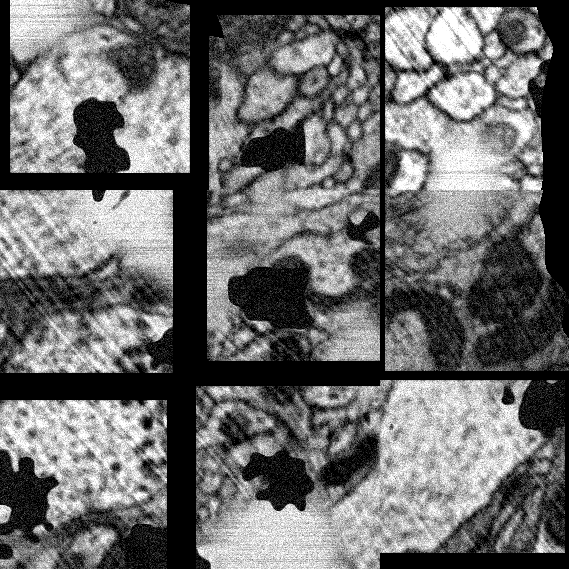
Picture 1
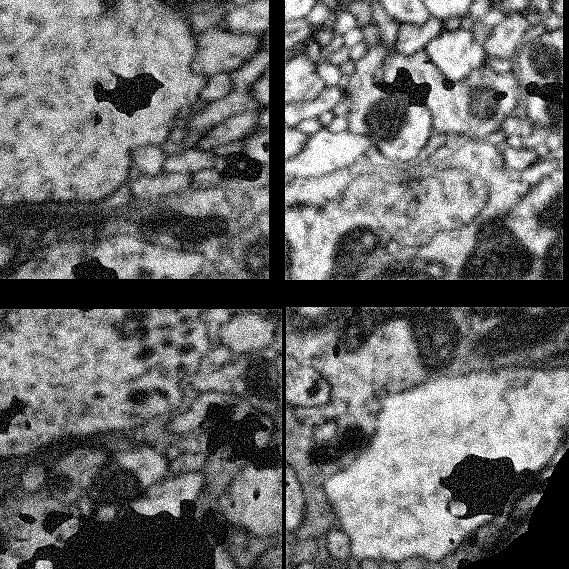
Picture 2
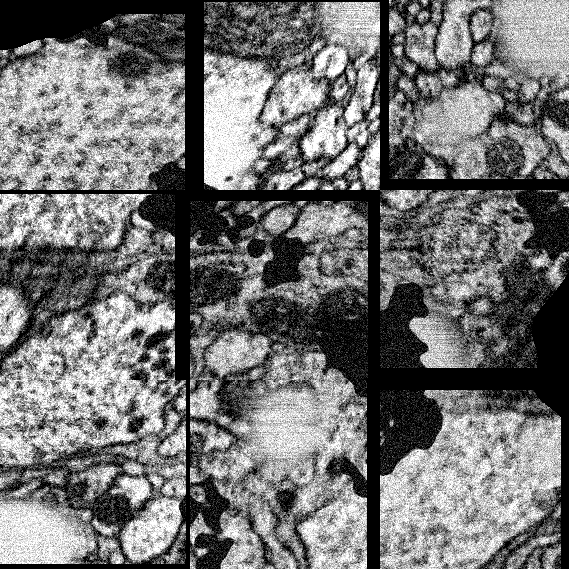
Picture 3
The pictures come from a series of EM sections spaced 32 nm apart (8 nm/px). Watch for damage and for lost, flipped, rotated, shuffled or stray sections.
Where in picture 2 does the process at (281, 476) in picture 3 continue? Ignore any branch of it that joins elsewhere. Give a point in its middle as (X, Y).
(253, 378)

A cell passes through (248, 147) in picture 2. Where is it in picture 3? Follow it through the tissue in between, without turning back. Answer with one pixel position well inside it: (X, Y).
(280, 220)

